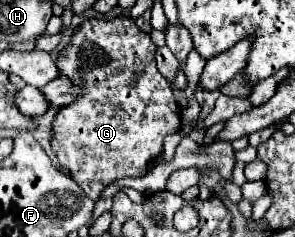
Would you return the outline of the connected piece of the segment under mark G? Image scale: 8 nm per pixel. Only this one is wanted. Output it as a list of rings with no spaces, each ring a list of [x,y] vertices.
[[[119,16],[115,20],[85,20],[71,36],[71,42],[69,46],[61,52],[59,60],[57,60],[57,68],[61,74],[69,76],[73,80],[75,86],[81,86],[85,88],[85,94],[81,94],[75,102],[71,102],[69,106],[61,108],[61,112],[55,116],[55,122],[53,122],[53,150],[59,158],[59,164],[69,168],[69,174],[73,176],[73,180],[85,190],[85,194],[91,198],[91,200],[99,200],[101,198],[101,192],[105,186],[109,186],[111,182],[119,180],[119,178],[127,178],[127,176],[145,176],[147,174],[147,164],[151,162],[151,158],[155,158],[161,150],[163,150],[163,138],[167,134],[175,134],[179,128],[181,128],[181,108],[173,96],[173,90],[171,86],[167,84],[167,80],[159,74],[157,66],[155,66],[155,52],[157,52],[157,46],[153,44],[151,36],[145,34],[143,30],[137,28],[137,24],[131,20],[131,18],[125,18],[125,16]]]

